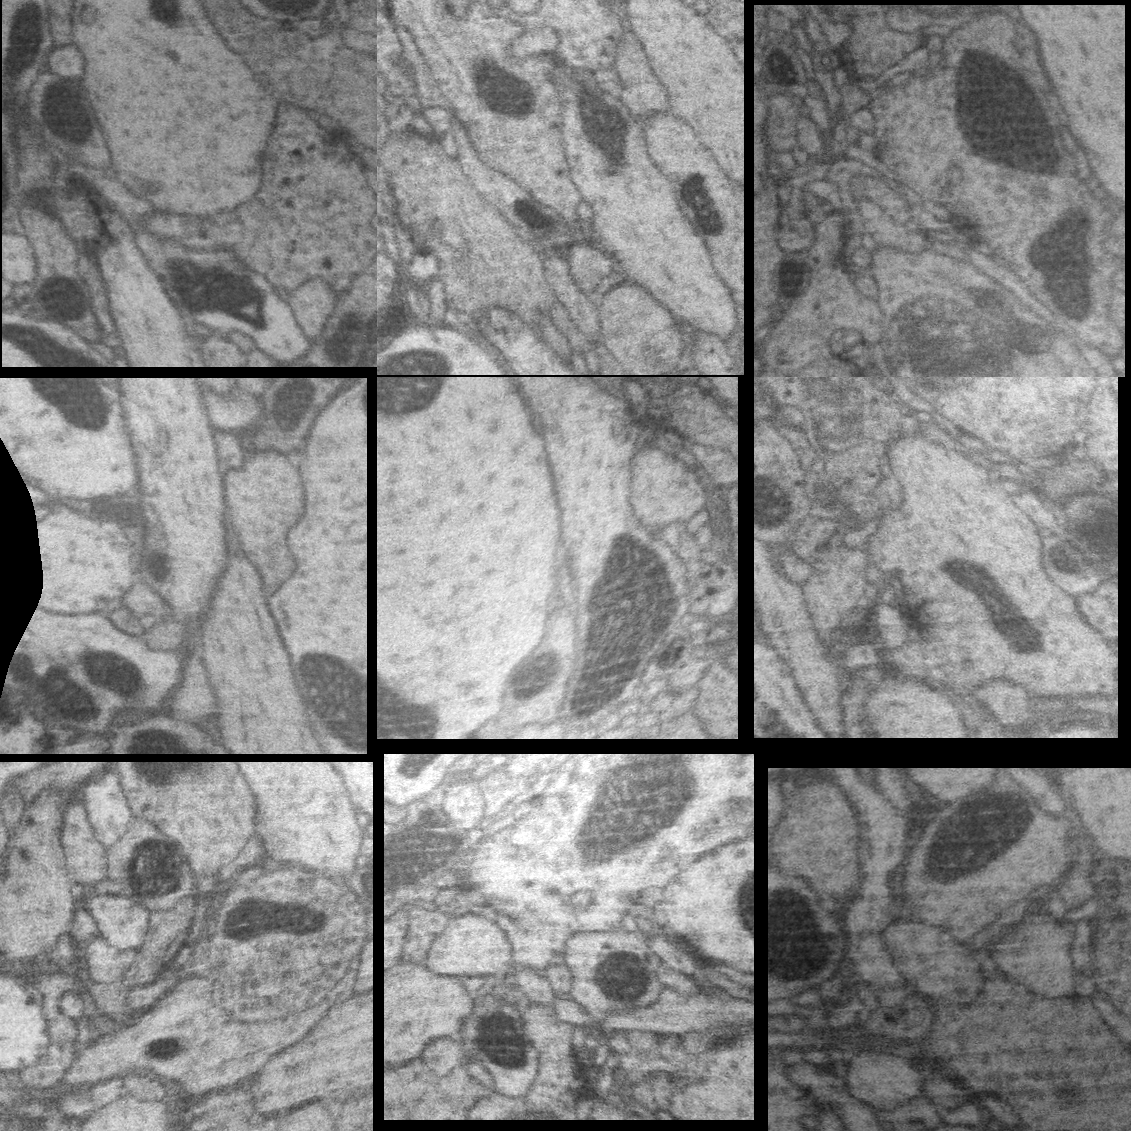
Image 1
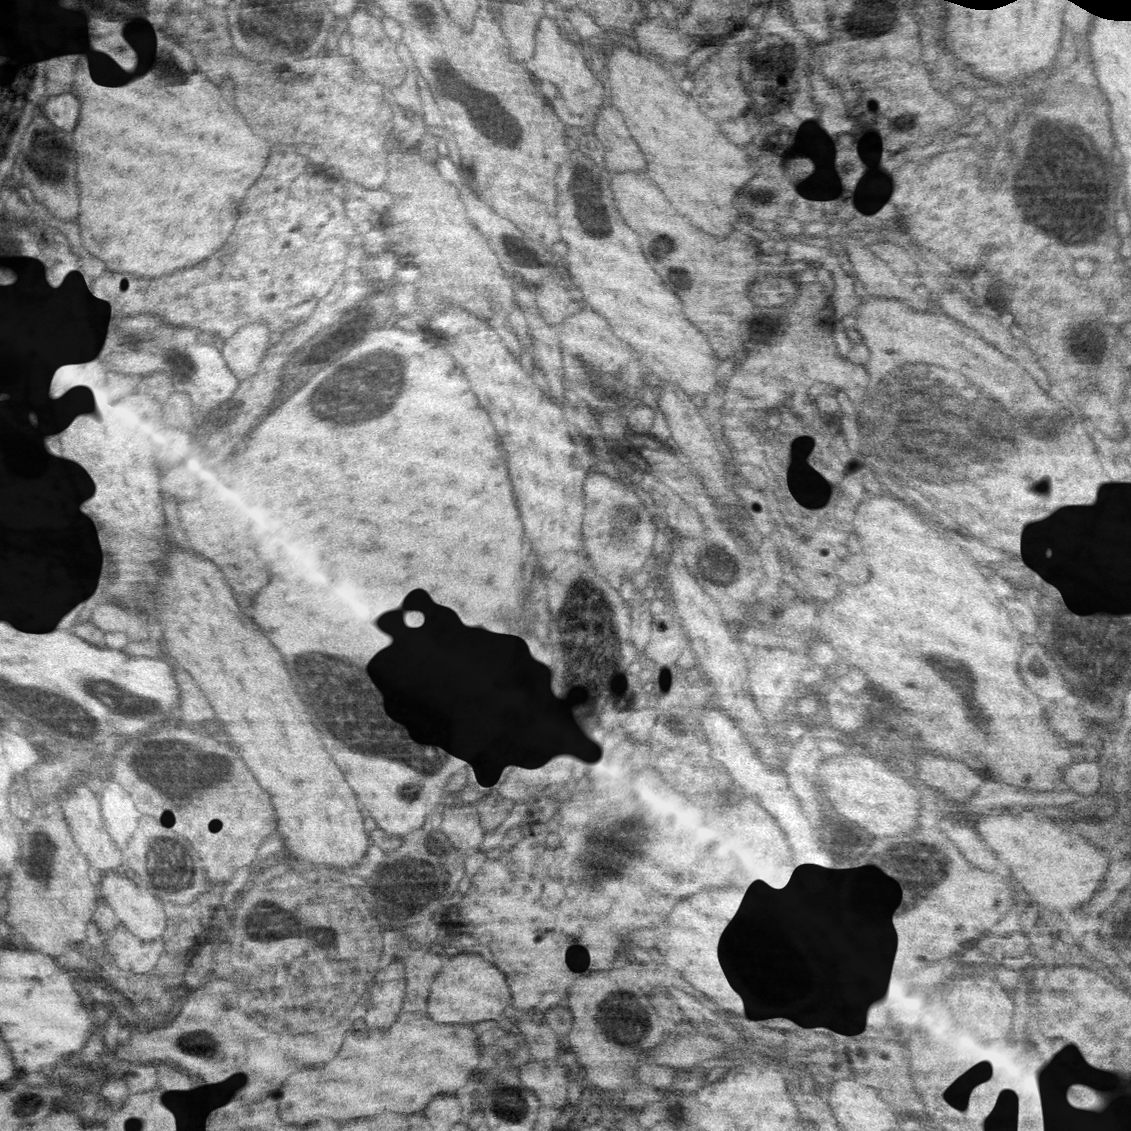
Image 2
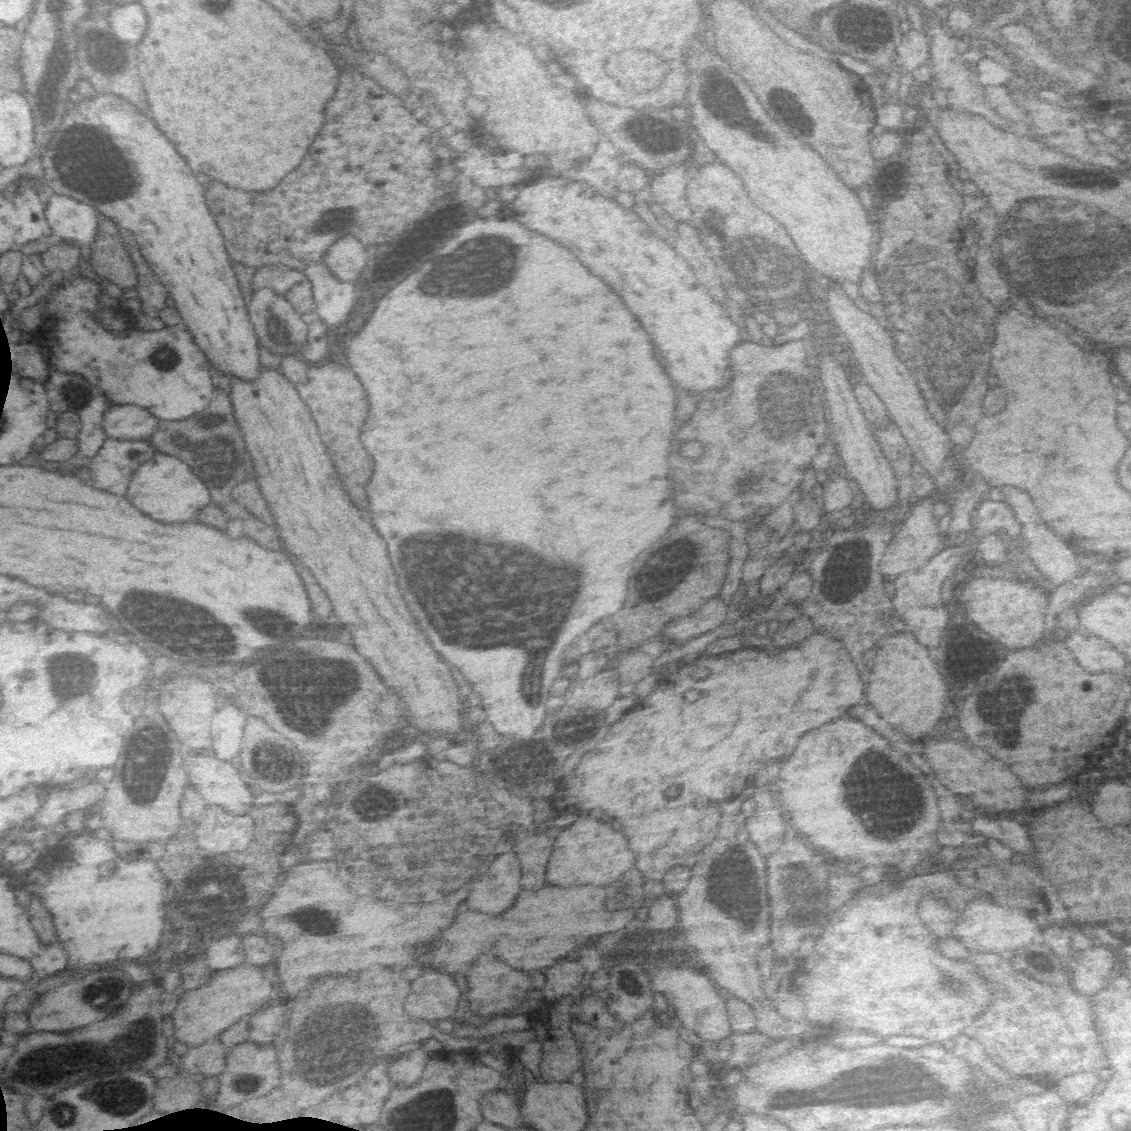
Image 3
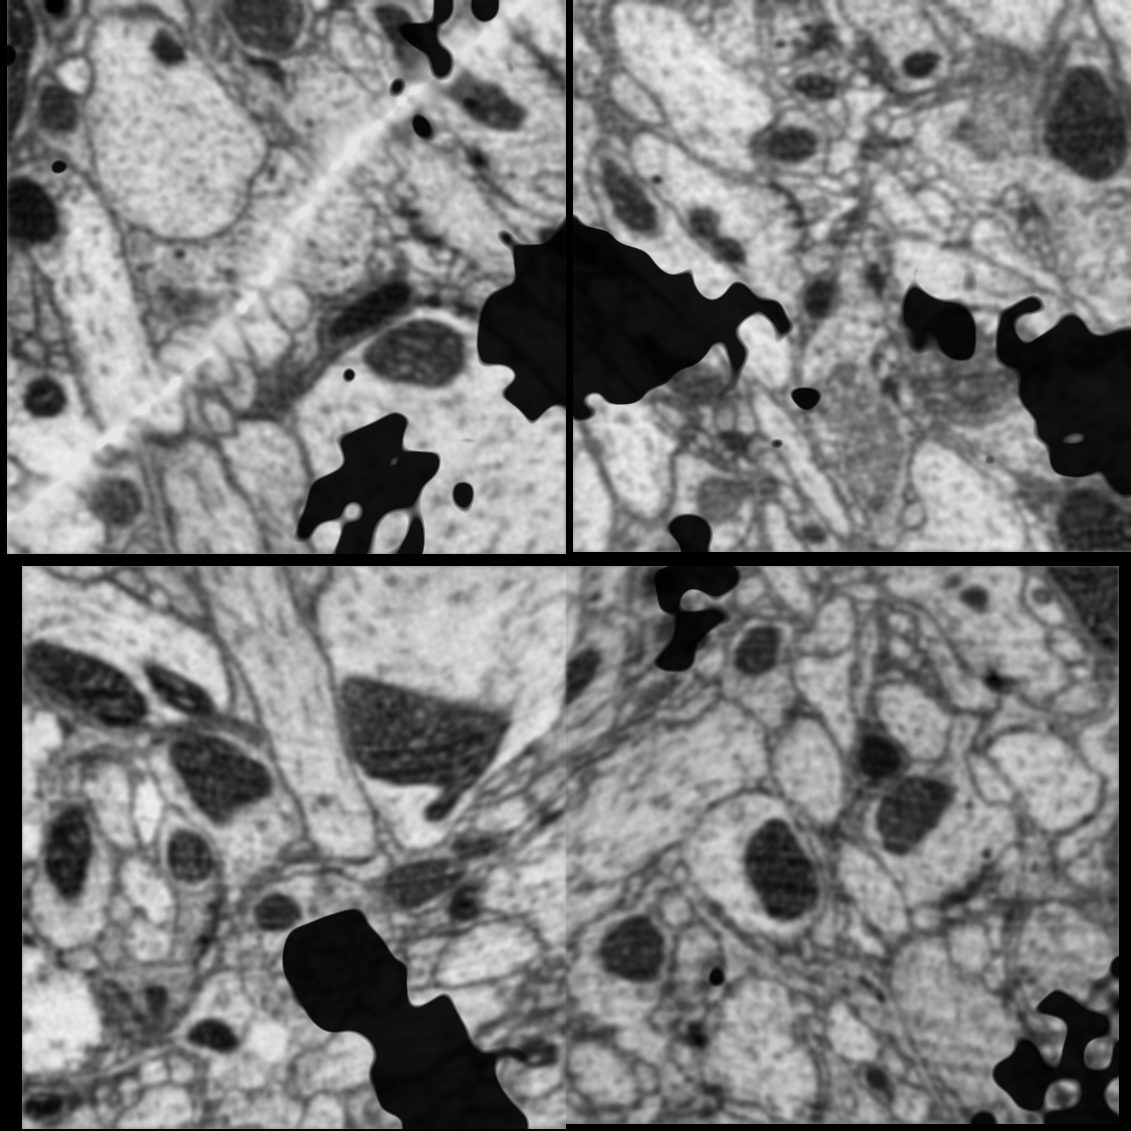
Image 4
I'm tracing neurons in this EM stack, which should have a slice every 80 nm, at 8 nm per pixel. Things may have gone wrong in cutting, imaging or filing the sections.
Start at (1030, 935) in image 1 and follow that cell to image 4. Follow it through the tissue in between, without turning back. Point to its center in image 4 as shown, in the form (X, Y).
(968, 942)

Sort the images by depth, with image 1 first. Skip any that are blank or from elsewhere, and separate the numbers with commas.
1, 2, 4, 3

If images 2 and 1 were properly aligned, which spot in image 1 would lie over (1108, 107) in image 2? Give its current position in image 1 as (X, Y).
(1030, 42)

